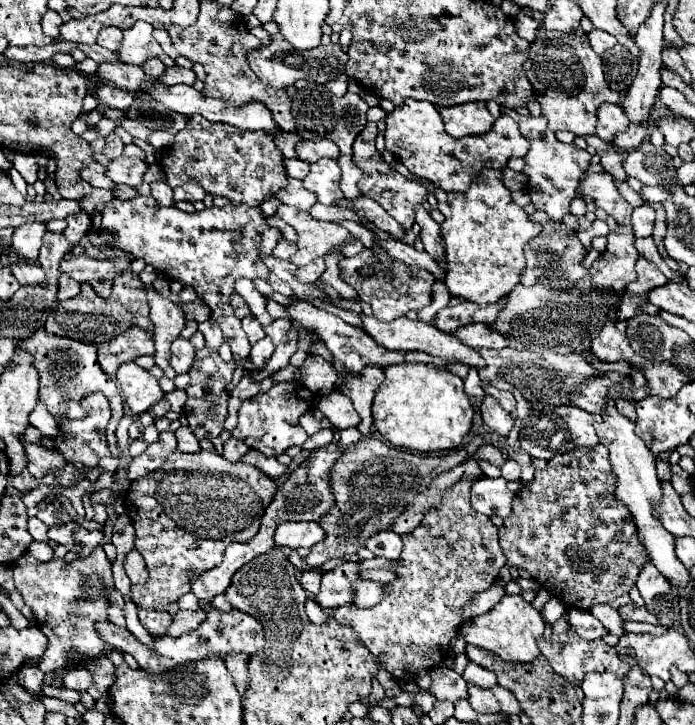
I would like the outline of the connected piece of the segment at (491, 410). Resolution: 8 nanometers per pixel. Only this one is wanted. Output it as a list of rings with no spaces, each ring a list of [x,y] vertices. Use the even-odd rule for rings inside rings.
[[[485,395],[485,399],[479,401],[477,407],[485,425],[489,425],[499,435],[509,435],[513,427],[513,417],[497,403],[497,399],[493,399],[491,395]]]

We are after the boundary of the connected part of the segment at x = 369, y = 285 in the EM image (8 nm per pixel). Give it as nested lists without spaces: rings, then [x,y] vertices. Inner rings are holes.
[[[363,249],[359,255],[347,257],[345,261],[339,263],[339,267],[341,267],[343,281],[349,283],[365,303],[371,305],[373,315],[379,321],[393,321],[397,317],[403,317],[411,309],[419,311],[425,305],[429,305],[429,301],[431,301],[431,287],[435,283],[435,277],[431,273],[427,273],[425,269],[419,269],[419,267],[409,267],[405,263],[397,263],[397,261],[393,261],[393,267],[387,269],[373,257],[371,249]],[[369,261],[373,263],[375,273],[373,275],[357,275],[357,269],[365,267]]]

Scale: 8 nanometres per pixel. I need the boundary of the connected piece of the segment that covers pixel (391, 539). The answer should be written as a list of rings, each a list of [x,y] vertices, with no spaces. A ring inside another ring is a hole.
[[[379,531],[367,541],[367,549],[371,549],[377,557],[397,559],[403,551],[403,541],[395,531]]]

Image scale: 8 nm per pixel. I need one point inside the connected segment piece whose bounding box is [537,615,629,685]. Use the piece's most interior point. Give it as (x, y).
(571, 656)

